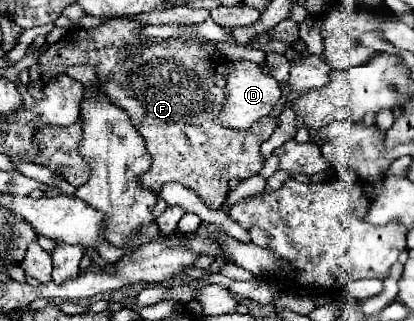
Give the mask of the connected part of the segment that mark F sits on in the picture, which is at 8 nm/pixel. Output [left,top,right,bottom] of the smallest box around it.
[40,18,278,208]

